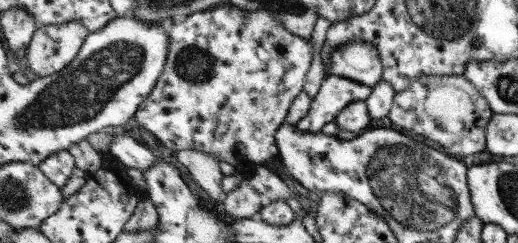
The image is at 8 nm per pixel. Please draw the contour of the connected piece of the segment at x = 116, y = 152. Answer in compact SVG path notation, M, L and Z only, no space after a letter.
M119 134L113 138L109 145L109 153L119 164L144 172L160 161L149 147L141 145L139 141L125 134Z

